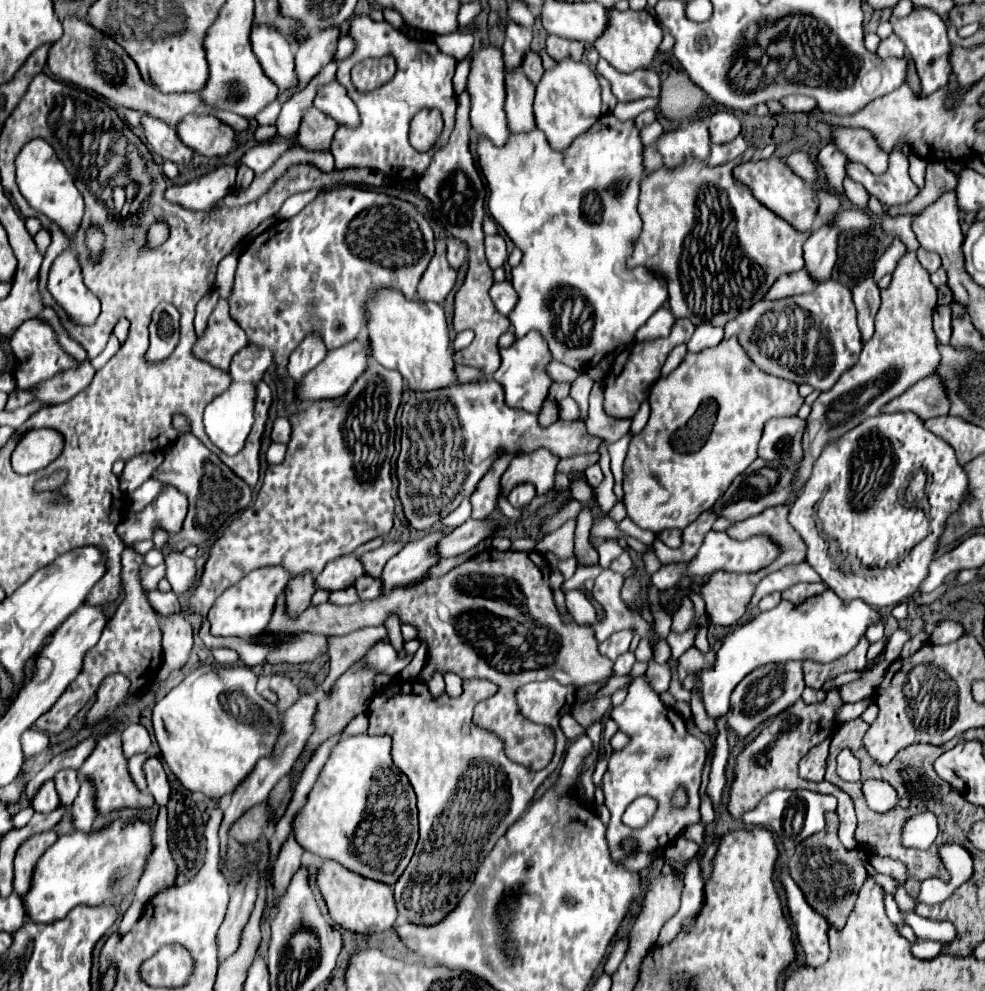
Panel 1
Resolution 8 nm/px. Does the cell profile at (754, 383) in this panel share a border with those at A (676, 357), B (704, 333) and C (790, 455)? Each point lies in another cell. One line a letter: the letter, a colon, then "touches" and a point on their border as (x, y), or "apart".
A: touches (676, 367)
B: touches (706, 347)
C: touches (763, 428)

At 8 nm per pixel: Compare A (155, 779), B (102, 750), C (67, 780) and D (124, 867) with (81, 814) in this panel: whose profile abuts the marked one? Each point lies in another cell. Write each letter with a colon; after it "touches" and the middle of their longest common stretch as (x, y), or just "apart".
A: apart
B: touches (93, 799)
C: touches (76, 795)
D: touches (82, 831)

